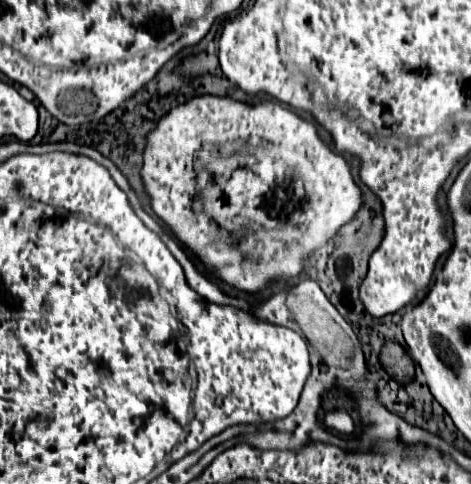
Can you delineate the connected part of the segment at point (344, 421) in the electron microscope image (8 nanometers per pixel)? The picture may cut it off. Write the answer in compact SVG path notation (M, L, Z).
M337 410L337 412L329 412L325 416L325 426L331 430L337 430L341 434L351 434L353 432L353 420L345 410Z

